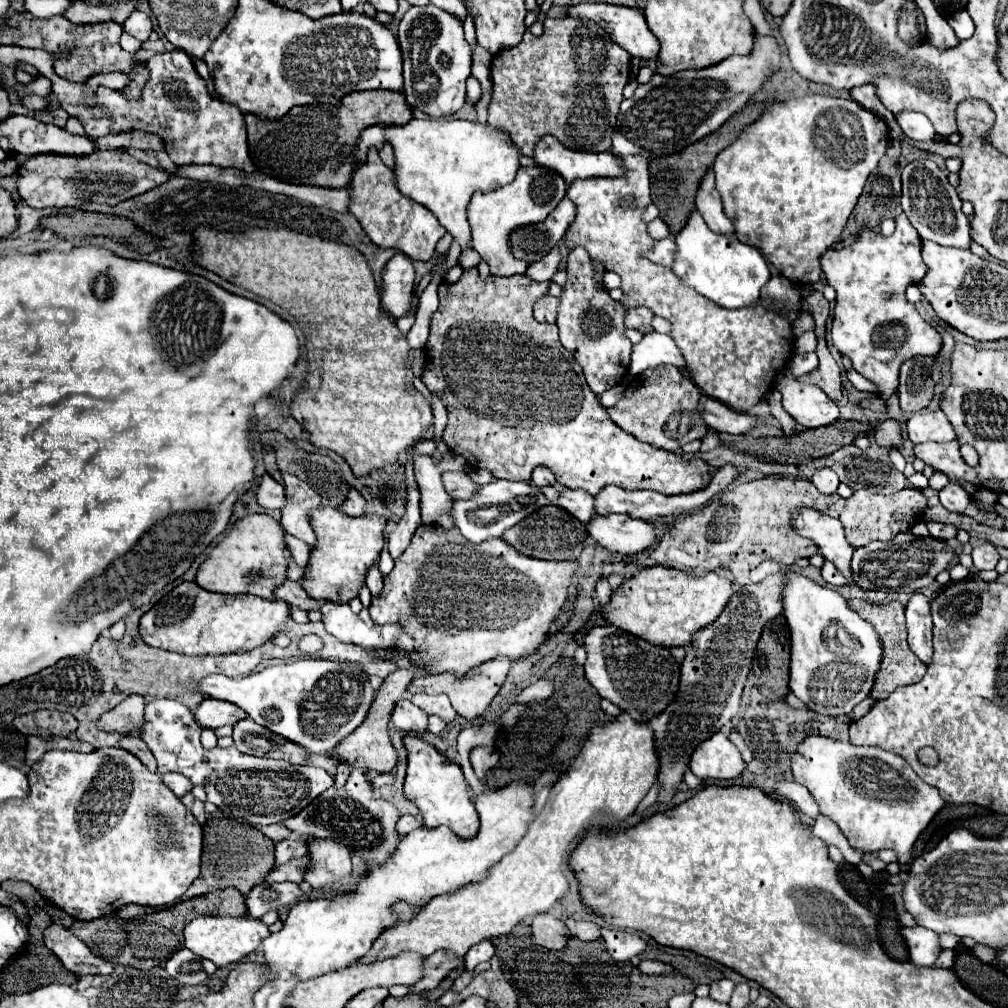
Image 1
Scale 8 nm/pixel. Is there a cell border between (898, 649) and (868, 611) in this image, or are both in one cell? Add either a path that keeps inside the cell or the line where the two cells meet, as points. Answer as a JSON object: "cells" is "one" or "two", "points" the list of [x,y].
{"cells":"one","points":[[890,623]]}

